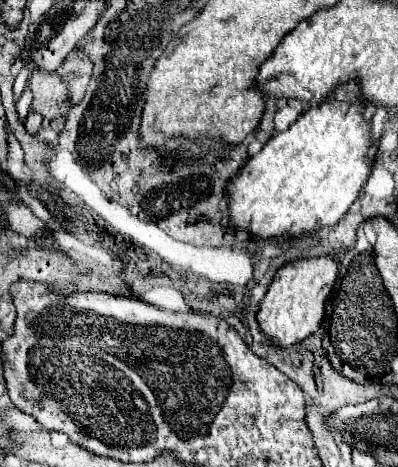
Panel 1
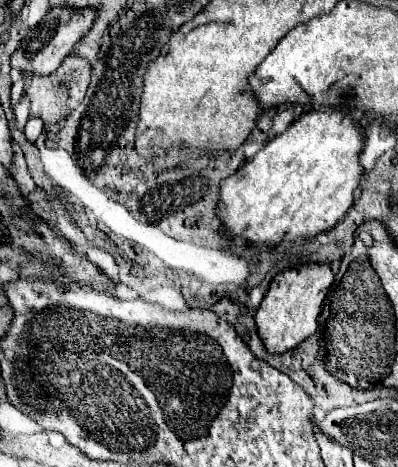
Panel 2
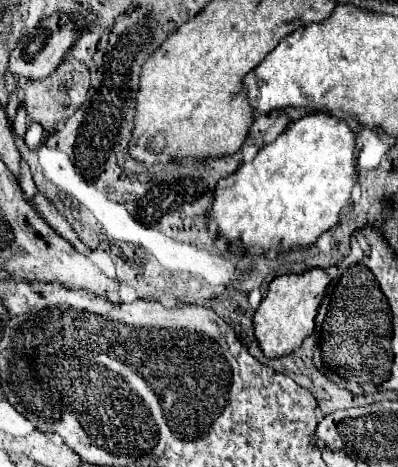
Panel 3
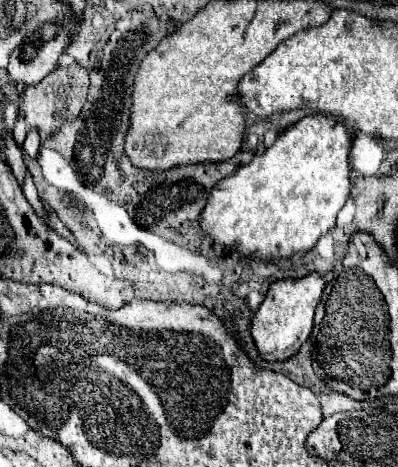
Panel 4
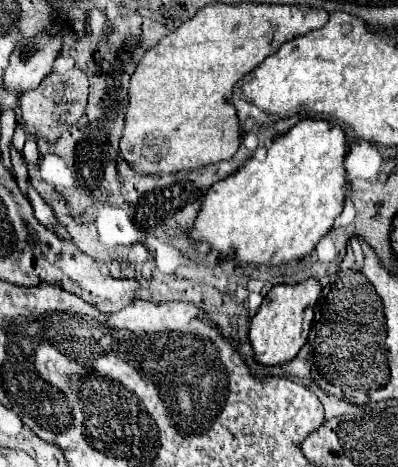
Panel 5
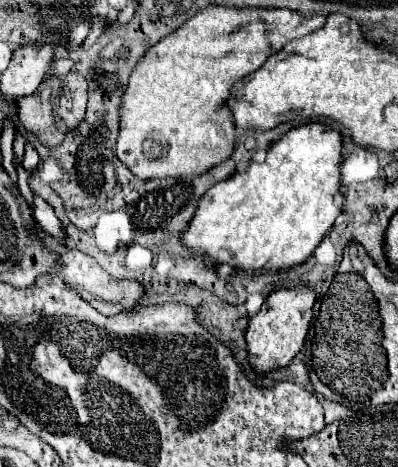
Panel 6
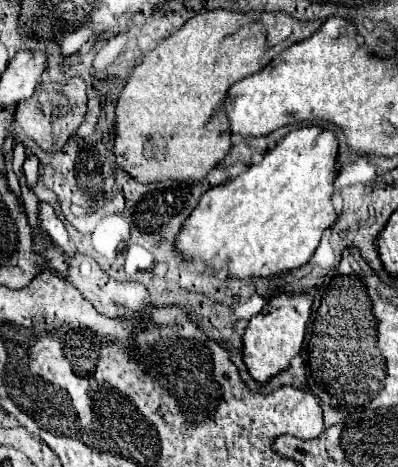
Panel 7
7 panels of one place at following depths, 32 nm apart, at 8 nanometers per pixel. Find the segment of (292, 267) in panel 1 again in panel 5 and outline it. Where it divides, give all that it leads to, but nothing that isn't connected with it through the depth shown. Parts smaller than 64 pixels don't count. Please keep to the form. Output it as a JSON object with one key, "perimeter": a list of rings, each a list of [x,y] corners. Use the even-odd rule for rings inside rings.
{"perimeter":[[[306,280],[296,286],[280,284],[268,292],[258,314],[250,320],[250,332],[248,332],[254,360],[258,364],[282,366],[282,364],[290,362],[300,352],[300,348],[304,346],[308,332],[310,332],[310,324],[314,318],[314,306],[318,302],[318,296],[320,296],[320,286],[316,280]]]}

